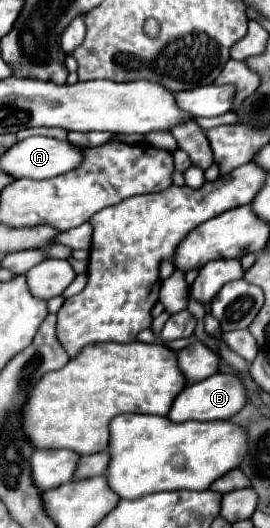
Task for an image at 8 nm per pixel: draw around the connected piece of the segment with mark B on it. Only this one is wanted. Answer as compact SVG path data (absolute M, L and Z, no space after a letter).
M216 373L204 381L198 381L194 385L184 387L184 391L176 397L168 417L172 421L214 421L214 419L232 419L244 405L246 405L246 387L240 381L238 375L228 373Z

